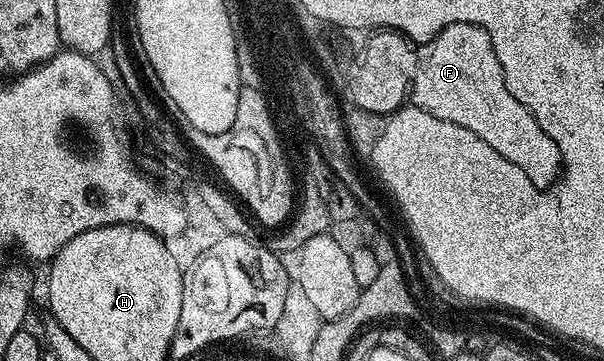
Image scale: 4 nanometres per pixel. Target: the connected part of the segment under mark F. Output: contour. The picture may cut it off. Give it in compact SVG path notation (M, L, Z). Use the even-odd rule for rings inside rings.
M455 21L446 25L433 40L420 44L417 52L416 75L409 92L414 108L442 121L457 123L457 127L465 127L477 139L485 139L497 155L521 167L538 189L547 190L555 184L562 164L557 143L549 139L535 116L509 95L493 43L481 26Z

